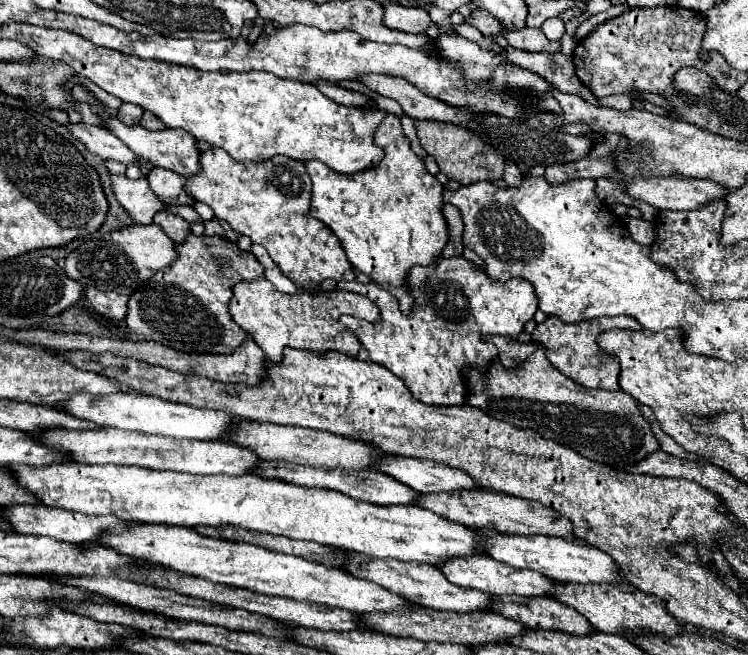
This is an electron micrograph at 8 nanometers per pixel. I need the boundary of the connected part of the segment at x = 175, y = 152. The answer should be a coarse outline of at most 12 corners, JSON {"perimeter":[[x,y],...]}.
{"perimeter":[[105,120],[141,160],[185,178],[197,174],[199,148],[179,128],[151,132]]}

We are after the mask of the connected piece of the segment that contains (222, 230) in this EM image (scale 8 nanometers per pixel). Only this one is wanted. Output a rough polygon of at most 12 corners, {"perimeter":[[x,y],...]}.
{"perimeter":[[213,218],[205,222],[207,236],[219,236],[237,242],[239,234],[223,220]]}

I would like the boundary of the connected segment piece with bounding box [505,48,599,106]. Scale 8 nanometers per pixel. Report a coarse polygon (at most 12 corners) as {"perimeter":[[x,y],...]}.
{"perimeter":[[509,48],[509,62],[557,90],[599,104],[575,76],[571,56]]}

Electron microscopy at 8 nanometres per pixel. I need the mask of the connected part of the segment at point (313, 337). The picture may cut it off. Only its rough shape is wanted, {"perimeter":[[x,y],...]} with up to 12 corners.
{"perimeter":[[239,282],[233,320],[273,364],[285,348],[333,348],[339,316],[379,320],[345,290],[283,294]]}

